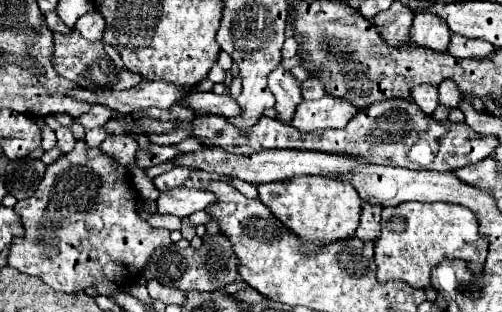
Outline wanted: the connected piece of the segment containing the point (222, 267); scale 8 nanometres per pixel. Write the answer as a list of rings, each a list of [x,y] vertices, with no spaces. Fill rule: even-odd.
[[[216,233],[216,235],[206,235],[202,247],[194,249],[178,249],[176,255],[170,249],[158,249],[146,269],[142,271],[144,279],[158,279],[164,285],[176,287],[180,291],[216,291],[216,289],[224,289],[226,285],[230,285],[232,281],[240,279],[238,273],[238,257],[232,249],[232,243],[228,241],[228,237],[224,237],[224,233]],[[164,259],[164,261],[162,261]]]

